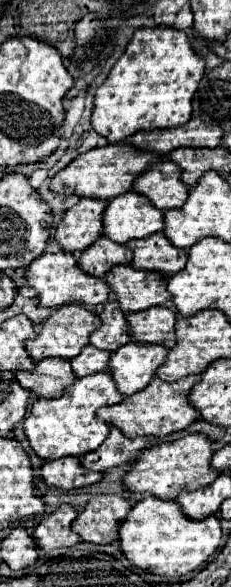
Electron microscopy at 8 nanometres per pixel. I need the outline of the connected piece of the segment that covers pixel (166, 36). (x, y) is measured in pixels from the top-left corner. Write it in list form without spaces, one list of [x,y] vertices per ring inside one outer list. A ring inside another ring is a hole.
[[[139,28],[125,54],[111,68],[107,80],[97,88],[91,124],[109,144],[117,144],[139,130],[173,128],[189,122],[191,100],[205,72],[205,62],[197,56],[183,30]]]

